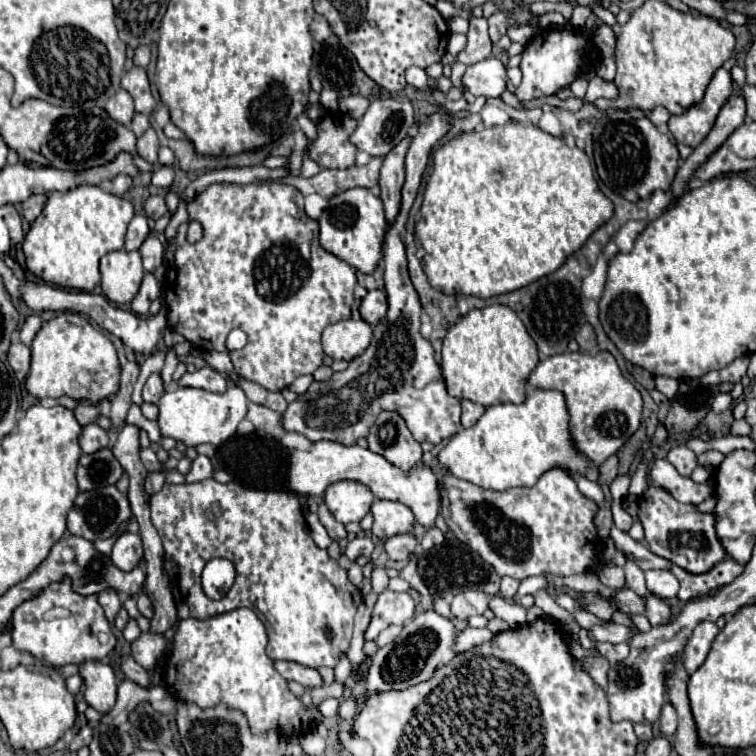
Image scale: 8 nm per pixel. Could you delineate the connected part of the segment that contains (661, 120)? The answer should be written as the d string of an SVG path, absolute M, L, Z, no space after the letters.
M662 106L655 107L649 115L649 119L657 127L663 127L667 124L670 118L669 112Z

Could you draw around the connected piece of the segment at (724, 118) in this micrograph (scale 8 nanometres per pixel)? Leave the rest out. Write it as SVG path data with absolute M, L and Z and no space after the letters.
M732 94L728 98L728 102L722 106L718 118L716 118L716 124L714 128L710 130L710 134L704 138L704 142L694 148L694 152L682 162L682 166L678 168L678 178L674 178L674 184L672 184L672 190L676 196L682 194L682 186L684 182L692 176L692 172L746 120L746 100L744 96L736 96Z

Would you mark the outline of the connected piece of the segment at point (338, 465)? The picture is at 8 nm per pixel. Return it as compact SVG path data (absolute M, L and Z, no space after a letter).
M324 440L314 442L314 448L308 452L292 452L290 454L288 484L296 494L318 496L318 494L324 494L324 490L338 480L362 482L374 492L376 498L396 500L396 502L406 504L424 528L432 528L434 520L440 512L438 480L436 480L436 474L426 464L418 464L410 472L402 472L394 464L390 464L386 458L370 452L368 448L360 448L358 444L344 446L338 442L324 442Z

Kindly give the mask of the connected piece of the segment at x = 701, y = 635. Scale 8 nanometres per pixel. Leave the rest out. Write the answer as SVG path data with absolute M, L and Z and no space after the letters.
M702 620L694 628L694 632L688 638L686 648L684 648L684 666L686 666L688 674L696 672L702 666L702 662L706 660L706 654L710 650L710 644L718 632L720 632L718 626L714 622L708 622L708 620Z

